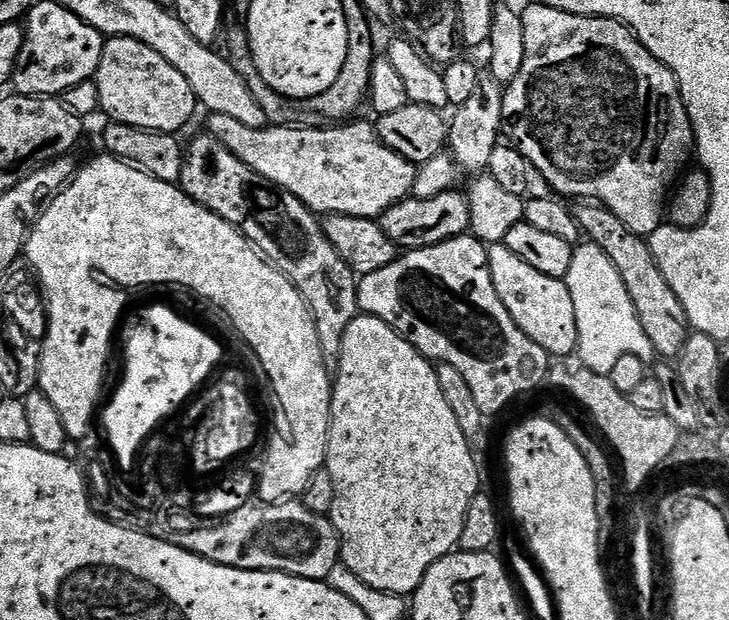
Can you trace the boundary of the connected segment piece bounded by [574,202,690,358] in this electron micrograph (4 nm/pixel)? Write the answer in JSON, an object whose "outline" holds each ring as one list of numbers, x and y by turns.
{"outline":[[580,202,575,206,577,207,574,208,575,227,577,229,580,227,588,235,585,237,591,243,598,245,606,254,606,258,610,258,610,262,614,262,614,270,620,272,622,282,634,302,634,310,642,322,642,330,646,330,646,338,650,338,650,342,661,357,679,357,690,335,688,316,680,305,680,299,666,282,647,239,634,234,634,230,630,230,630,226,626,226,626,222,618,218,618,214,614,214,602,204]]}

